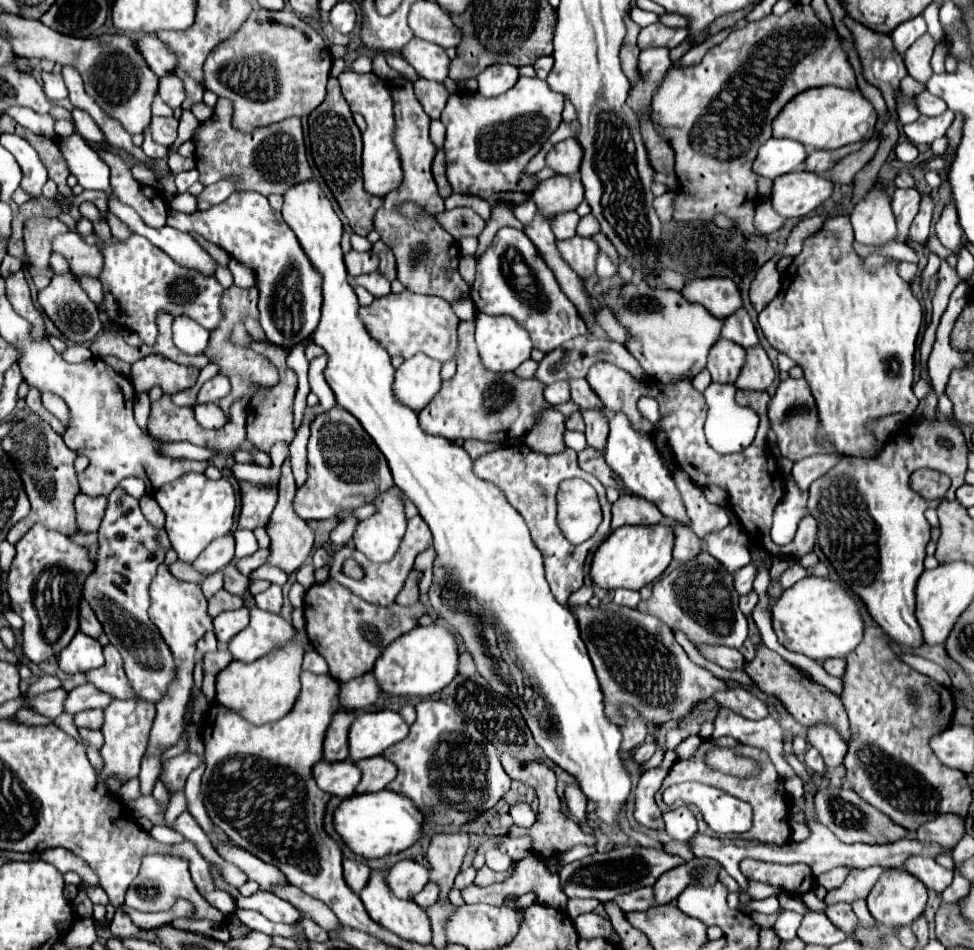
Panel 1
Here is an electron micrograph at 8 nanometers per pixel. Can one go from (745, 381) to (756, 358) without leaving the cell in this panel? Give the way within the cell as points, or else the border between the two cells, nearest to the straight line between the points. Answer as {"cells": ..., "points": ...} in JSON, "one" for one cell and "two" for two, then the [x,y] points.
{"cells":"one","points":[[752,370]]}

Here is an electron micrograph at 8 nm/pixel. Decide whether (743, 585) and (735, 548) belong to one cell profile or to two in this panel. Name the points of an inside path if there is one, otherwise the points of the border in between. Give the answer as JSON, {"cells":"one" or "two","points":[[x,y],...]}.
{"cells":"two","points":[[733,573],[736,572],[736,569],[743,568],[743,566],[747,566],[747,564],[752,563]]}

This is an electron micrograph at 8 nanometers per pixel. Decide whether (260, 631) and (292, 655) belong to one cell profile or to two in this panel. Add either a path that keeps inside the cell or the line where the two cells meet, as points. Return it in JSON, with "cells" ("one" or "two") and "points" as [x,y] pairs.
{"cells":"two","points":[[234,660],[245,661],[246,663],[254,662],[259,660],[259,658],[268,656],[275,650],[292,645],[296,641]]}

